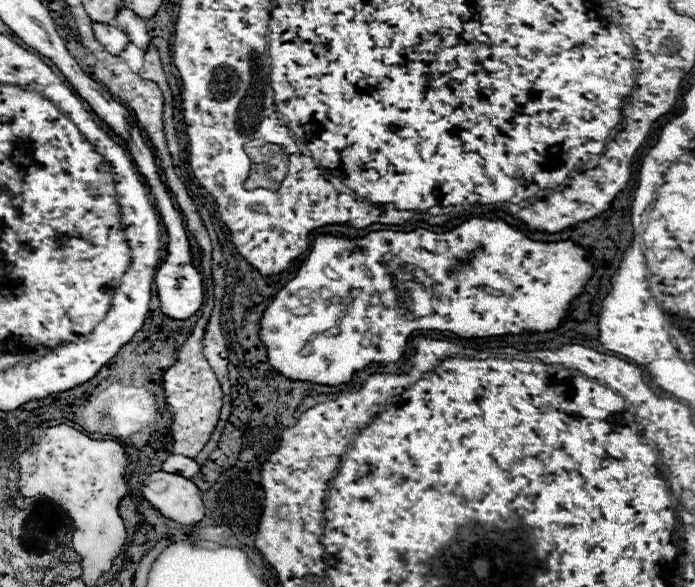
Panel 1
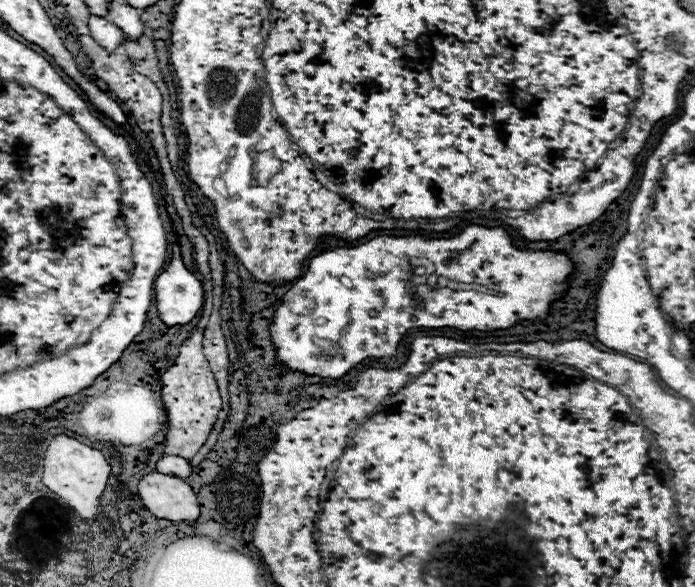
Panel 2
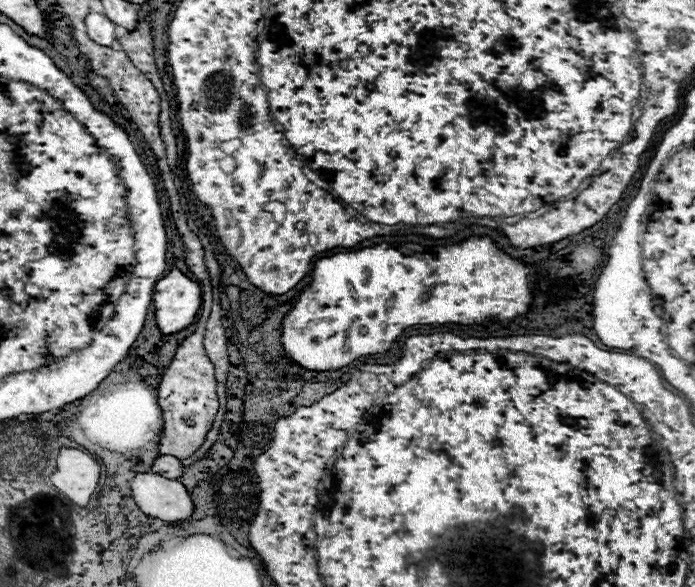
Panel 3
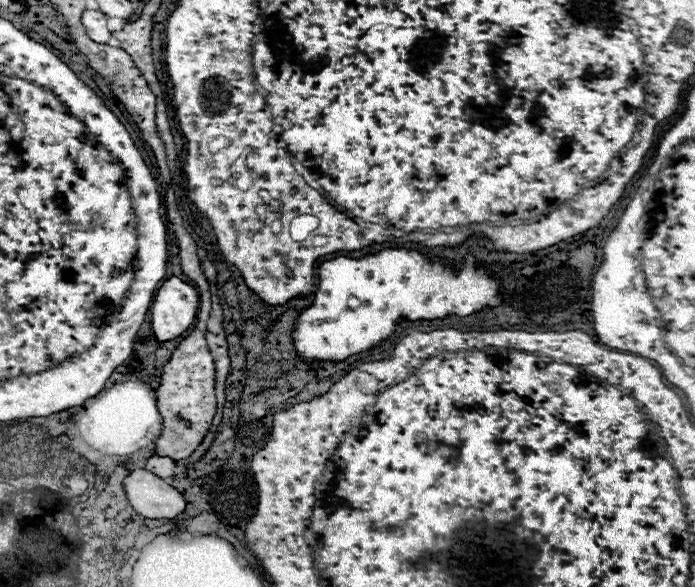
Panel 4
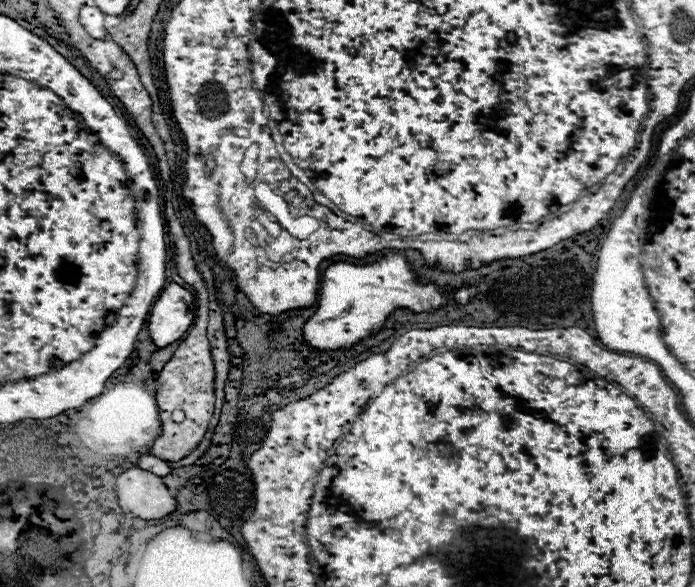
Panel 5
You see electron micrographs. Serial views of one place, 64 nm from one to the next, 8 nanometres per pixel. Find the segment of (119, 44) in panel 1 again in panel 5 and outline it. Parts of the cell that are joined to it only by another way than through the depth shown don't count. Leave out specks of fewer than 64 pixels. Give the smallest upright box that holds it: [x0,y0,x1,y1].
[78,4,106,38]

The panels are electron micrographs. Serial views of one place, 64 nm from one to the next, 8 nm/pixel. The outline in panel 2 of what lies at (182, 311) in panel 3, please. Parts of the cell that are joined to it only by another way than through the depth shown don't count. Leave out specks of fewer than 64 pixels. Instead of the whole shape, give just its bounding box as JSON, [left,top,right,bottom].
[154,244,202,326]

